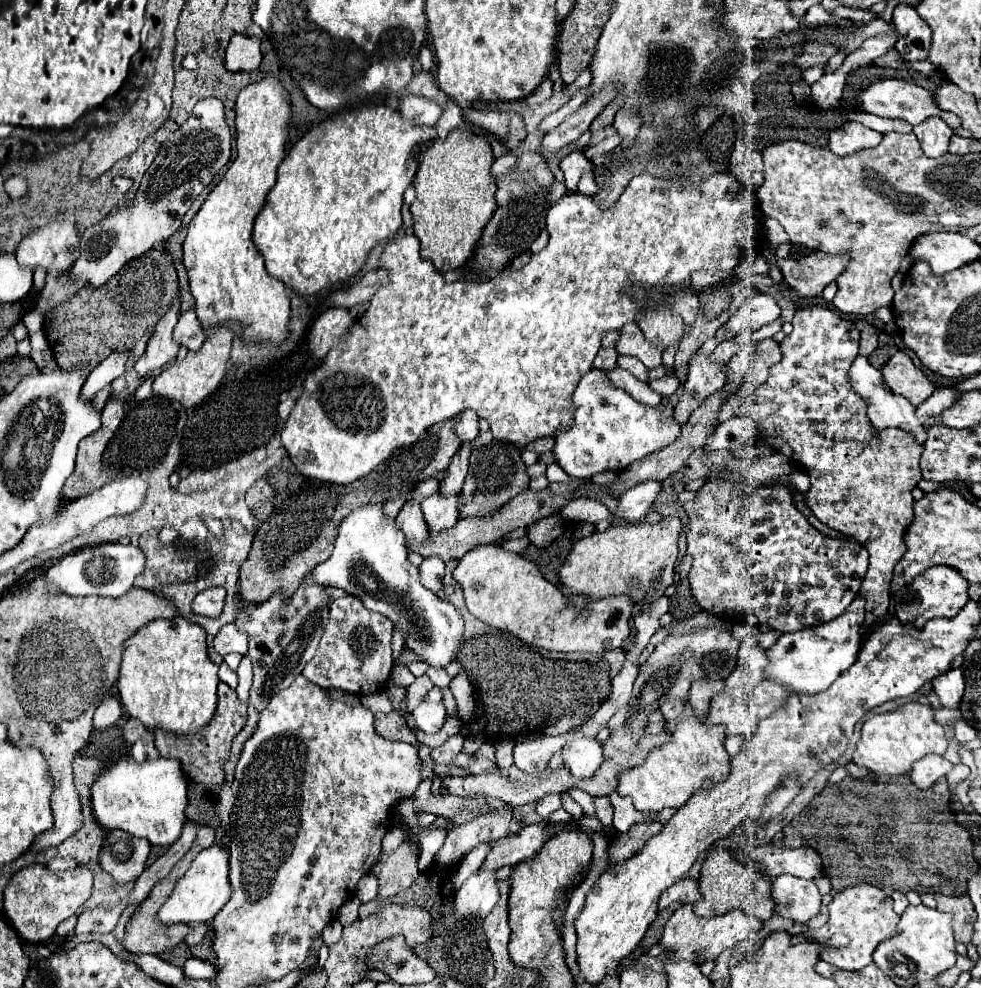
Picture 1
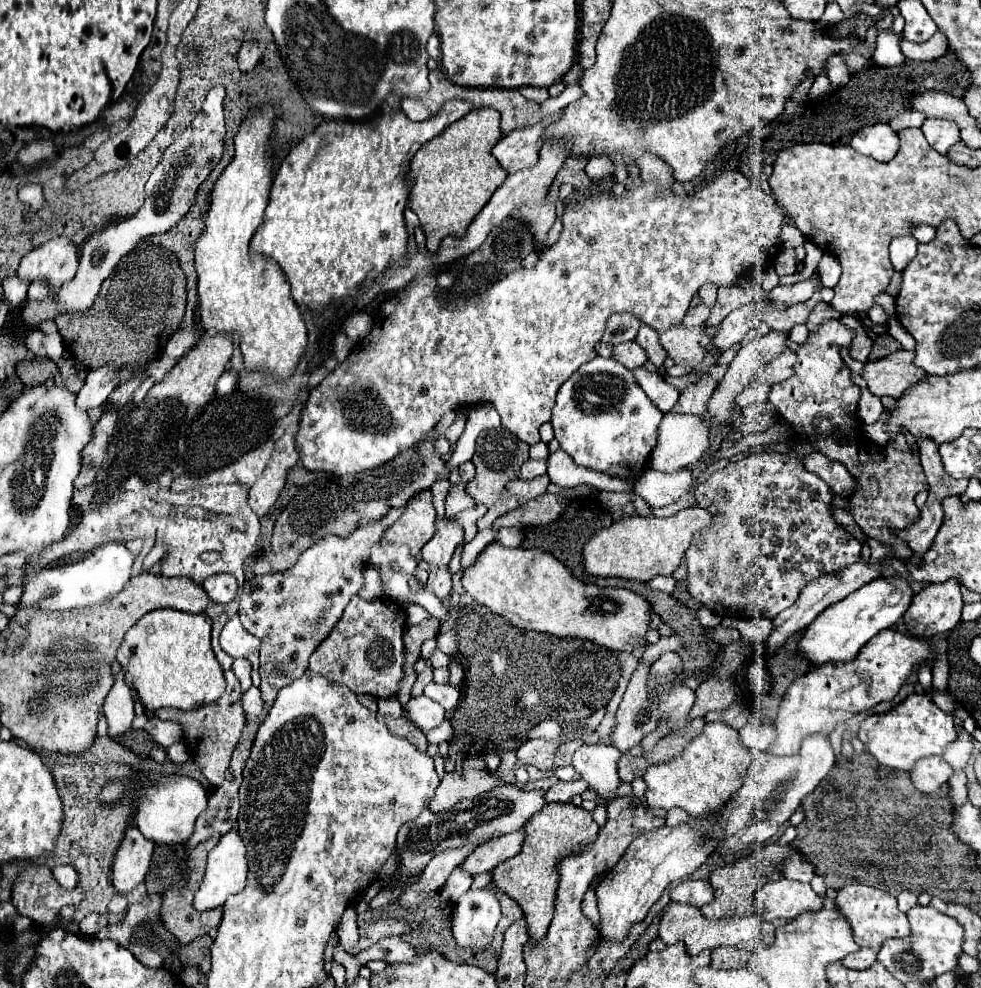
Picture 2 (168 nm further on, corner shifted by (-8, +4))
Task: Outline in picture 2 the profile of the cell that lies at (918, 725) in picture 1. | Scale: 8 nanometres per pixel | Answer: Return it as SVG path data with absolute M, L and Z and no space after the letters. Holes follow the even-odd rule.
M911 694L893 710L865 718L859 730L859 740L879 764L911 770L921 758L943 754L945 746L955 740L955 724L953 718L939 710L927 694Z

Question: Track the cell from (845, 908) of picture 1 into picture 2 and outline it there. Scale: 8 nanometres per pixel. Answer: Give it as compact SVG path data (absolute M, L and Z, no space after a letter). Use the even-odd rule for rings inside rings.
M851 884L837 892L835 898L839 914L851 924L853 938L859 944L859 952L845 956L841 962L847 968L853 970L865 970L877 960L877 952L881 950L881 944L887 938L903 938L909 934L909 920L907 916L897 908L897 898L889 892L883 892L879 888L871 888L865 884Z

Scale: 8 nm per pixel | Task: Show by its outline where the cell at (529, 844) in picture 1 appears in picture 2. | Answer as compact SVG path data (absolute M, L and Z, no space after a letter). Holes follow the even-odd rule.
M523 828L517 832L509 832L497 838L491 838L483 844L479 844L471 858L467 858L465 864L461 864L463 868L467 868L469 874L481 874L481 872L491 872L499 862L505 862L513 856L517 856L523 848L525 842L525 832Z

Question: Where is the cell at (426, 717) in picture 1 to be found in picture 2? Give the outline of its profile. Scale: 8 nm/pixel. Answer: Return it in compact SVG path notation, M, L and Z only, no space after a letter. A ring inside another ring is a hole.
M417 696L407 702L407 718L419 726L423 732L429 732L431 728L439 726L445 718L445 710L441 704L433 702L427 696Z

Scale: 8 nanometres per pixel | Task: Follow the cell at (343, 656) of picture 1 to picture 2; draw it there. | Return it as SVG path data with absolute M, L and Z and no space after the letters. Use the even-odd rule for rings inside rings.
M353 596L333 632L311 654L309 670L347 686L355 694L391 698L403 676L403 630L405 612L399 604L389 598L363 600Z

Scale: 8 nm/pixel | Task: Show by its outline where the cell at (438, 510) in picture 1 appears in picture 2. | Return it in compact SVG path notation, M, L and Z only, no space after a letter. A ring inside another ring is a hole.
M437 518L435 520L435 534L423 546L421 556L431 566L445 566L449 564L457 544L463 542L463 528L455 518Z

